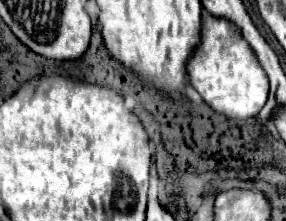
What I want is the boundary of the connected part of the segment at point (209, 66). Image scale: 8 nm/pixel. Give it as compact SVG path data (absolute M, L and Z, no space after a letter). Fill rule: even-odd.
M206 16L202 20L202 28L202 42L188 62L190 84L214 112L236 124L246 124L256 118L268 100L268 78L260 64L256 64L258 60L250 46L244 44L244 38L228 20Z

